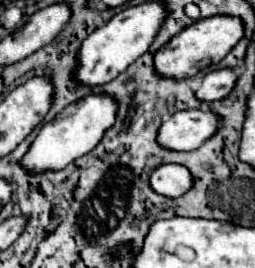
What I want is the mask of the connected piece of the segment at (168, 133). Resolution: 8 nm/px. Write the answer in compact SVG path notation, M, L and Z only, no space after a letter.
M188 109L170 115L168 121L162 123L158 141L166 149L176 151L192 151L198 149L204 141L208 141L220 123L220 115L206 109Z

